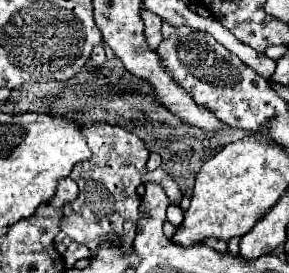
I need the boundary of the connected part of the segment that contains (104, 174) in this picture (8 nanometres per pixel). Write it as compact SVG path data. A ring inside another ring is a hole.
M92 123L84 125L80 131L88 141L92 159L76 163L70 173L80 187L80 195L62 207L60 229L72 241L86 245L92 251L92 255L96 255L100 251L100 245L110 239L120 239L122 251L128 253L136 235L140 207L140 195L136 193L136 187L148 173L146 161L150 151L146 149L140 137L118 125Z

